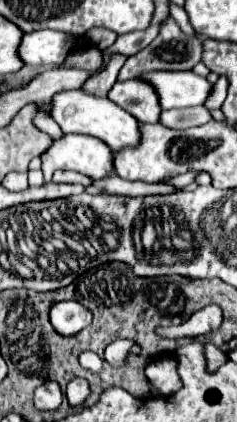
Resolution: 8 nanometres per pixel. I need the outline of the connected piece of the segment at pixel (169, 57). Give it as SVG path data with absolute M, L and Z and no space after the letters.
M168 16L162 24L160 24L160 32L158 36L152 40L152 44L148 44L146 48L142 48L138 54L130 56L126 60L126 64L120 68L118 72L118 80L130 80L140 76L142 72L158 72L158 70L192 70L194 64L200 62L200 54L202 54L202 44L198 36L186 36L178 24L174 22L172 16Z

